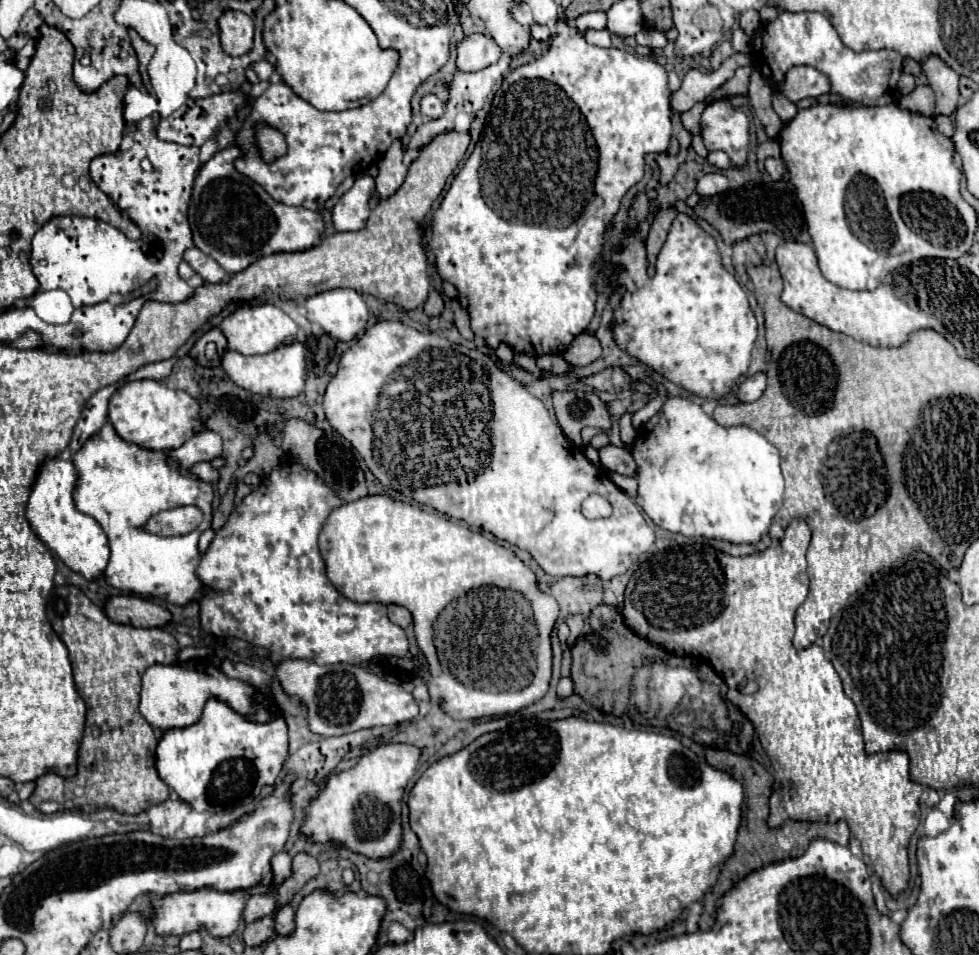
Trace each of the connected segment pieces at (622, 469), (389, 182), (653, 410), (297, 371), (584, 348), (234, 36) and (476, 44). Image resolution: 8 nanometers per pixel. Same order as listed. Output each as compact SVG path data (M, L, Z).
M604 446L600 450L600 464L608 468L610 472L618 472L622 476L636 476L638 468L628 448L616 448L616 446Z
M394 140L392 148L388 148L388 152L384 154L384 158L378 164L380 172L376 176L376 192L382 198L392 196L402 186L402 182L408 174L408 166L402 162L402 158L404 158L402 140Z
M657 386L656 391L659 396L652 398L642 409L633 414L632 423L636 430L639 430L642 424L648 422L651 417L658 413L667 400L667 392L662 386Z
M294 342L290 346L280 346L274 352L260 354L260 356L244 356L232 350L226 350L222 358L222 368L230 376L234 384L250 390L252 394L262 396L276 396L276 398L294 398L304 390L304 376L306 376L306 358L304 358L304 344Z
M582 332L562 354L572 366L585 366L597 360L602 354L602 347L594 334Z
M228 10L220 18L222 48L230 56L242 56L250 52L254 44L254 20L238 10Z
M484 34L466 36L456 48L456 70L458 72L478 72L500 58L500 48L496 42Z

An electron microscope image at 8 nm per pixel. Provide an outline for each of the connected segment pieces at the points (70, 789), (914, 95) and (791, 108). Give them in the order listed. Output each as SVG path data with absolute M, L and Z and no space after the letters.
M56 586L48 598L46 606L48 620L60 640L64 640L70 662L74 670L74 684L76 690L86 706L88 706L88 720L84 728L84 736L78 750L78 774L72 780L64 780L64 794L72 802L82 802L86 796L86 804L96 808L114 808L122 814L140 814L152 804L160 804L168 798L168 786L160 780L154 768L154 748L158 744L152 726L140 714L140 682L142 674L148 666L158 664L162 650L154 648L154 640L168 640L176 642L174 636L162 632L160 628L134 628L126 624L114 624L108 620L102 608L92 604L78 588L74 586Z
M916 86L908 96L902 96L898 104L904 110L922 116L934 116L934 92L930 86Z
M776 94L776 96L772 98L772 106L774 106L774 112L780 116L782 122L792 120L792 118L796 116L796 112L798 112L798 108L796 108L788 98L784 98L784 96L780 96L780 94Z

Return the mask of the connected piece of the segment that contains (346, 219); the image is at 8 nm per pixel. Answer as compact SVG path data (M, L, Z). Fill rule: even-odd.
M364 174L332 208L332 220L337 232L358 231L370 216L370 198L374 194L374 178Z

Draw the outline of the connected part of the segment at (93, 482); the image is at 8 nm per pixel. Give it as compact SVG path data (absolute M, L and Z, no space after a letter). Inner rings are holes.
M104 424L98 434L88 438L72 456L80 484L76 484L74 504L80 512L96 518L110 542L110 560L106 566L106 582L124 592L140 596L158 596L166 602L186 606L200 600L204 584L196 576L200 562L198 538L210 528L214 488L204 480L186 476L196 462L212 460L222 454L222 438L206 430L192 436L174 450L146 450L134 442L122 440L112 424ZM182 504L194 504L204 512L202 524L184 536L156 536L142 532L146 520L162 510Z

